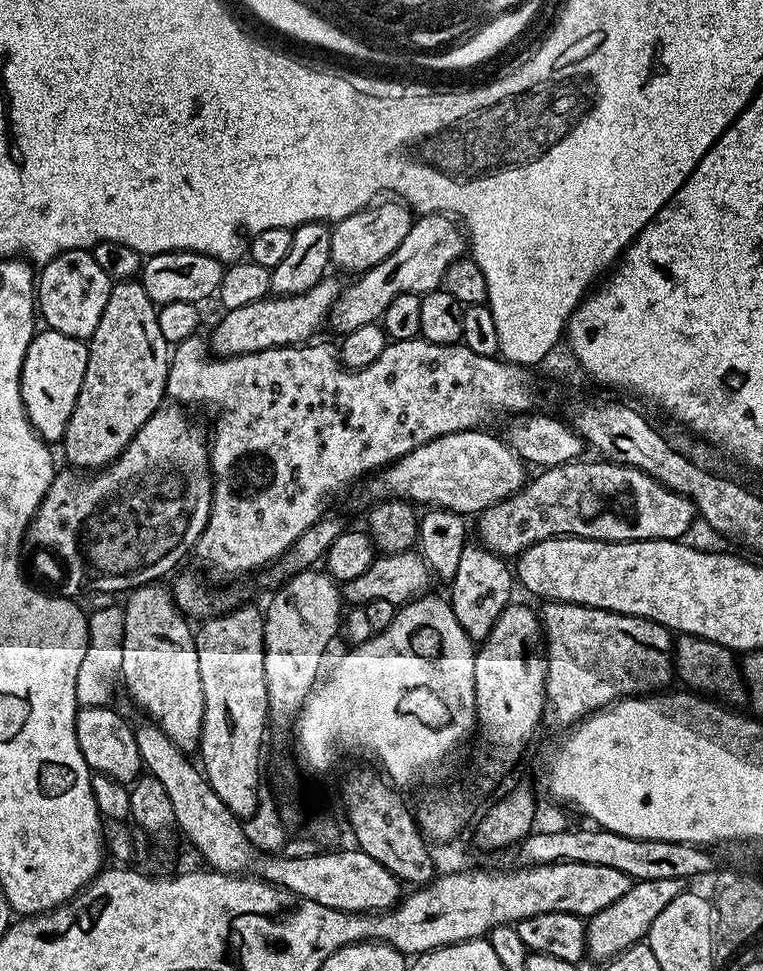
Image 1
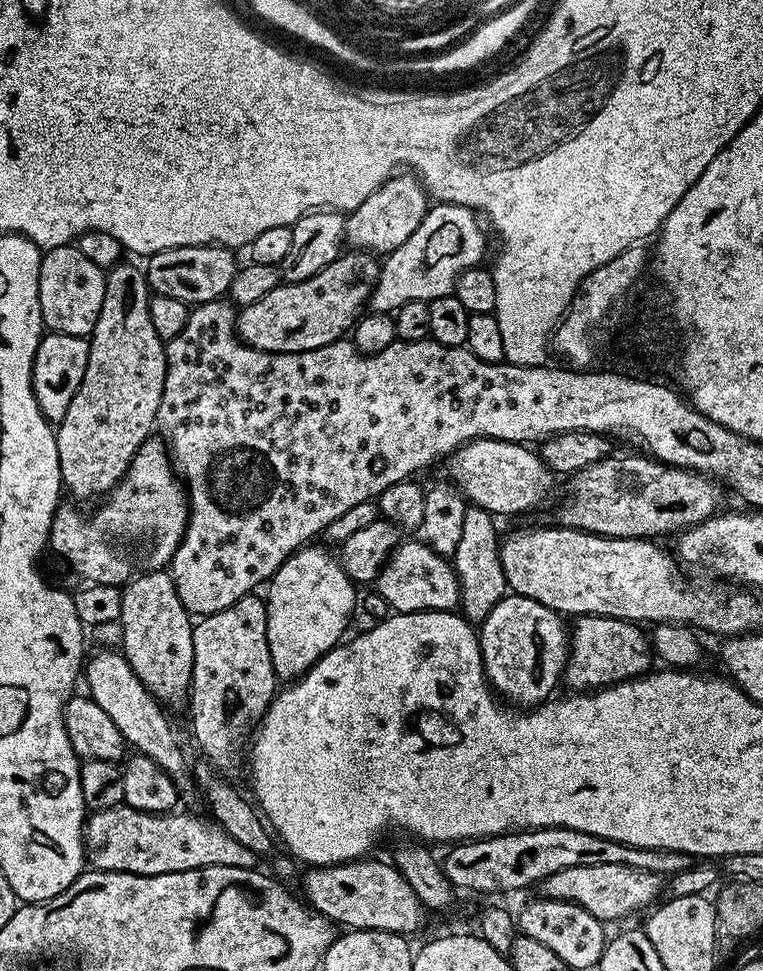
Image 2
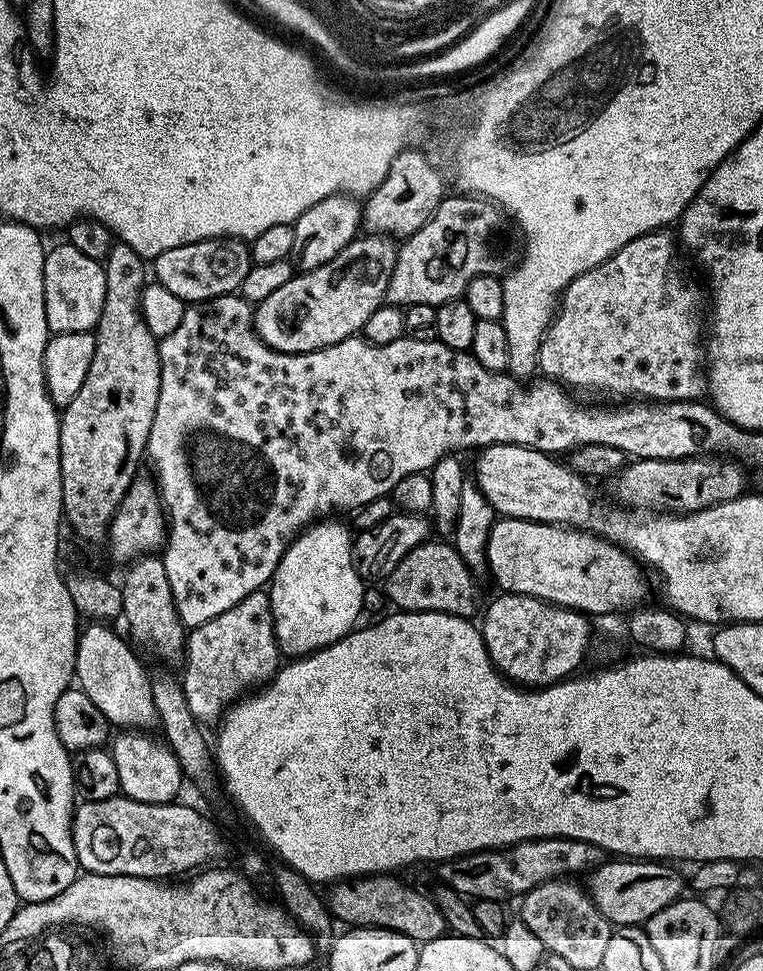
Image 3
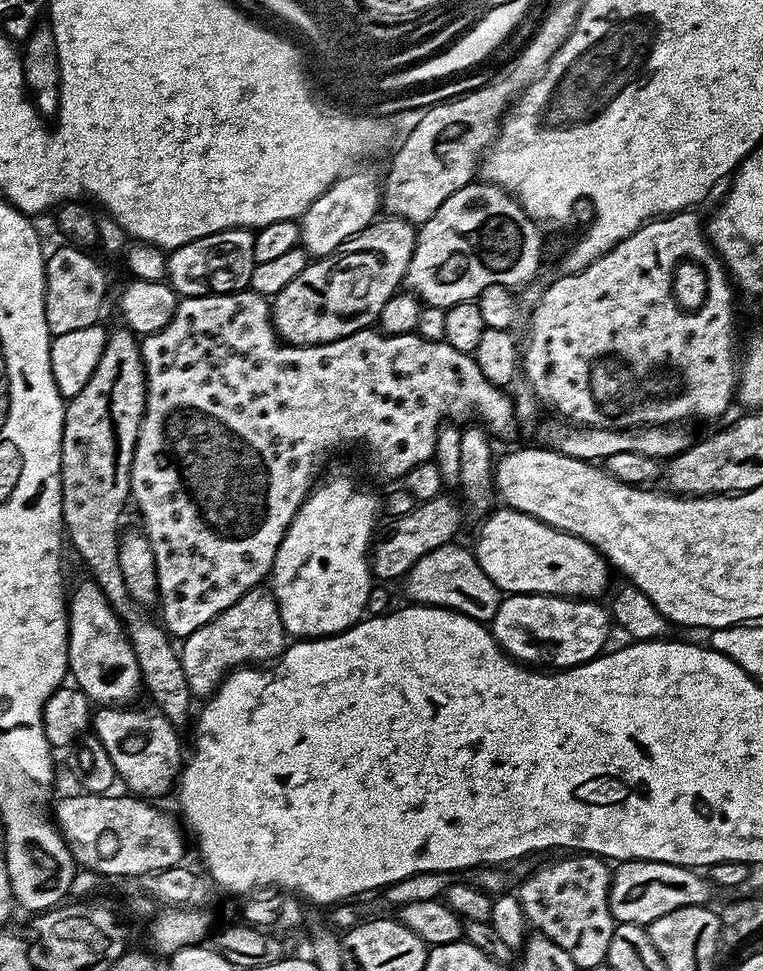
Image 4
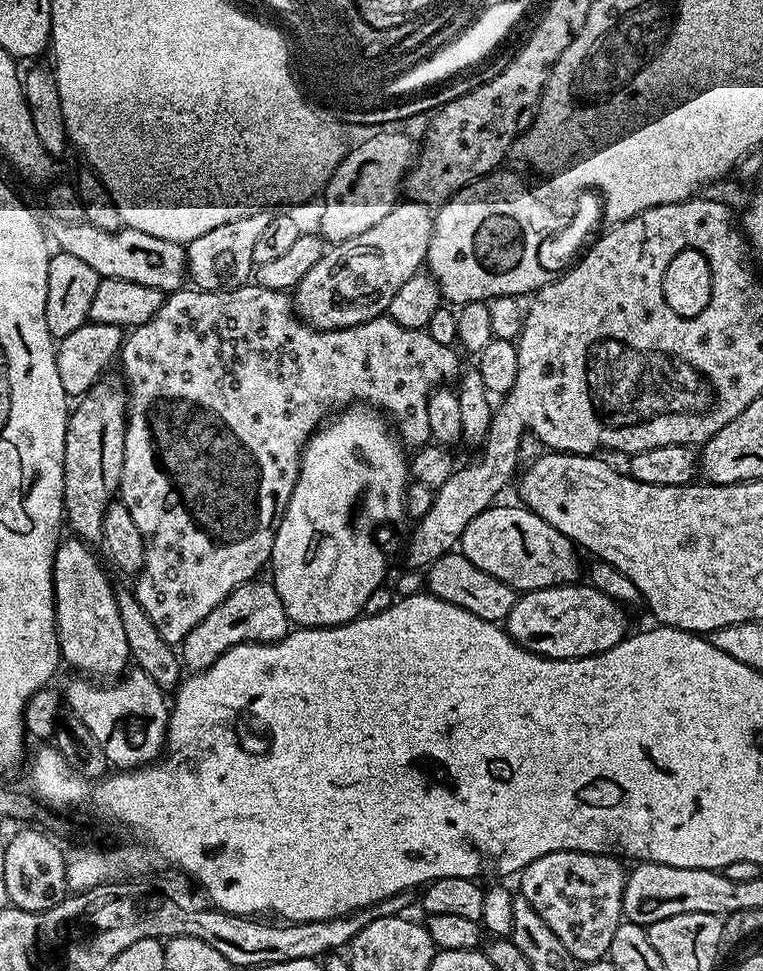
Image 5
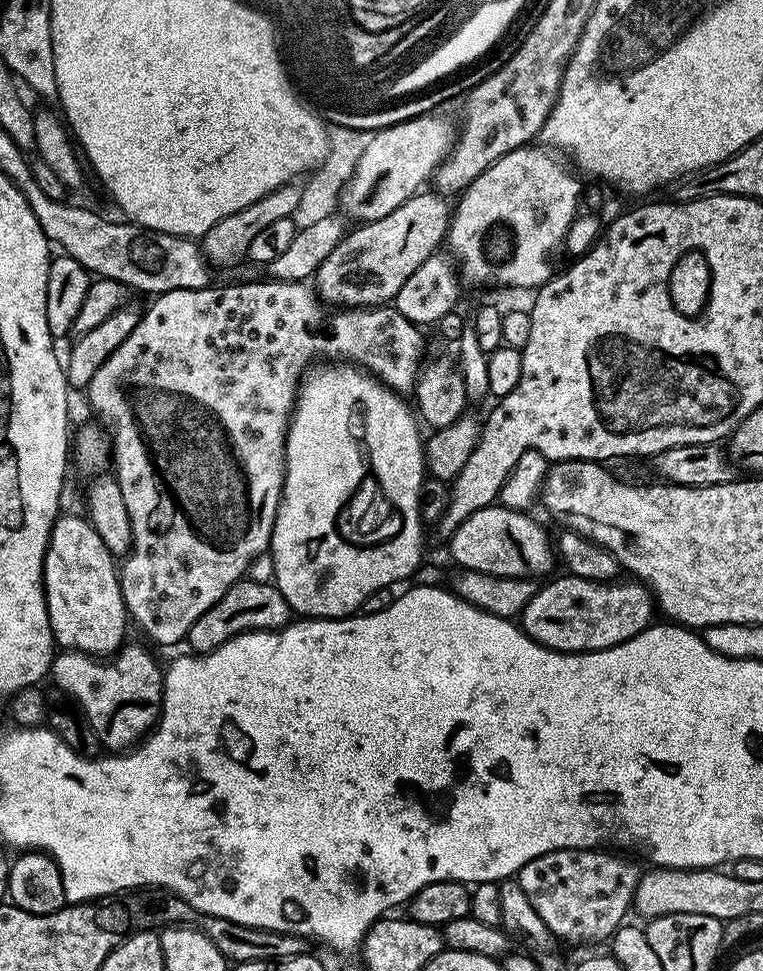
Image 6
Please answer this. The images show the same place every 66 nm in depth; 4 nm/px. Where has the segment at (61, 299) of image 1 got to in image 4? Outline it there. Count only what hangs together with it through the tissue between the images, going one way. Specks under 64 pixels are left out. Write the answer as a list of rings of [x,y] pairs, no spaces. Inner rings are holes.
[[[75,246],[63,247],[56,248],[53,252],[49,251],[44,261],[44,309],[46,326],[52,336],[71,334],[74,330],[82,330],[86,326],[101,323],[100,311],[104,308],[104,295],[108,292],[108,280],[92,254]]]

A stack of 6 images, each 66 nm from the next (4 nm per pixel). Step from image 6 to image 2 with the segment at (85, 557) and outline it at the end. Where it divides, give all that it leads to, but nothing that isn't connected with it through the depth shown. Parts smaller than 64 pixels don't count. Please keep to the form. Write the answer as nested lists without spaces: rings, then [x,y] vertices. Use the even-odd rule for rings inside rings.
[[[96,650],[86,660],[83,679],[88,679],[87,695],[91,696],[98,706],[114,721],[114,726],[122,730],[122,738],[129,749],[139,755],[150,758],[150,762],[158,762],[162,770],[172,780],[183,782],[190,776],[190,760],[184,757],[180,742],[172,730],[168,716],[163,712],[161,701],[146,690],[144,683],[134,674],[130,662],[120,650]]]

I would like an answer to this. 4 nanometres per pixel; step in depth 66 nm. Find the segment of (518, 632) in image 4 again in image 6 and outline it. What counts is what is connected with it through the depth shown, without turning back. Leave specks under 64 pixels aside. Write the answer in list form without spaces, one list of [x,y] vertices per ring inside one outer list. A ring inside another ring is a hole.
[[[571,574],[563,575],[557,580],[549,579],[544,582],[549,582],[549,584],[541,583],[537,587],[534,598],[530,598],[530,602],[526,602],[526,610],[521,612],[518,617],[520,627],[534,642],[559,652],[601,652],[603,648],[618,646],[622,642],[634,638],[634,634],[638,634],[643,628],[653,623],[654,596],[645,585],[639,582],[620,584],[621,582],[587,580]]]

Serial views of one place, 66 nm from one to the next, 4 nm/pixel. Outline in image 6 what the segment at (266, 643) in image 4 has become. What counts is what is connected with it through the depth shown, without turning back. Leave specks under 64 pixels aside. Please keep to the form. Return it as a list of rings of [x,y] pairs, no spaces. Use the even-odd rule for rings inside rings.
[[[245,578],[238,581],[194,626],[190,626],[186,637],[186,644],[189,644],[191,651],[196,654],[212,652],[222,642],[226,642],[235,636],[241,636],[244,632],[274,632],[278,628],[284,628],[293,619],[294,613],[291,606],[282,598],[282,594],[276,589],[275,583],[263,584],[260,580]]]

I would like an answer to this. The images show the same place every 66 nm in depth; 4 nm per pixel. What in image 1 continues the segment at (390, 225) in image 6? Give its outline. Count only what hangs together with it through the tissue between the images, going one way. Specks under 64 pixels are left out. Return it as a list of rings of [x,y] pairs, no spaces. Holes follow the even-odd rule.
[[[325,278],[310,286],[297,296],[277,296],[238,306],[238,310],[227,310],[217,322],[210,335],[210,348],[217,357],[245,356],[271,348],[299,346],[311,341],[321,327],[325,327],[334,302],[340,297],[342,284]]]

